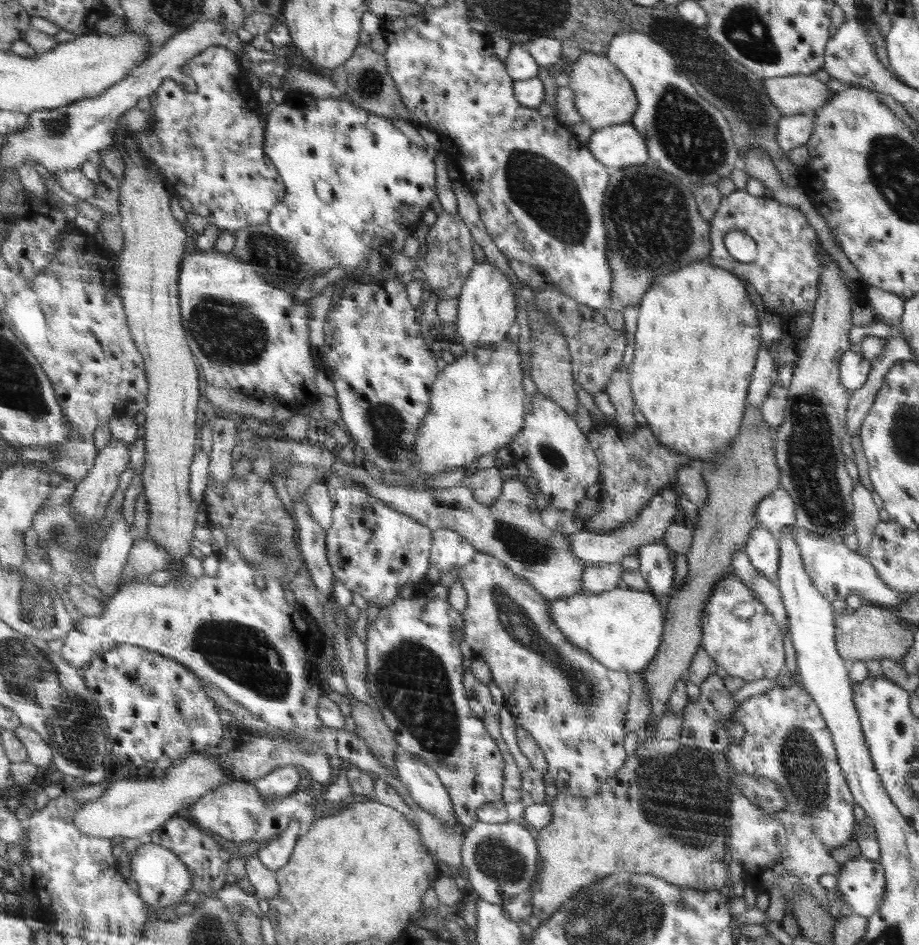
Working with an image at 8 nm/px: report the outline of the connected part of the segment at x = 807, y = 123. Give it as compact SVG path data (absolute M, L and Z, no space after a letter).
M813 114L782 117L777 124L777 143L788 156L790 150L806 145L813 129Z

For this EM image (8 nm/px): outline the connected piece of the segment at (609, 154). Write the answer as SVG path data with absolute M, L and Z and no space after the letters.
M632 122L594 130L587 145L598 162L615 169L650 163L648 141Z

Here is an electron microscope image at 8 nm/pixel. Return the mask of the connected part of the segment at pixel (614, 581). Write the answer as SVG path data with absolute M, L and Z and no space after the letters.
M596 563L585 567L580 593L600 594L617 588L623 568L620 563Z

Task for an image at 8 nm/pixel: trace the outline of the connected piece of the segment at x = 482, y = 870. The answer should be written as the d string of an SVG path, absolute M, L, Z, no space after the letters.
M478 820L465 831L464 842L461 845L461 864L464 865L466 877L473 886L475 897L502 905L502 896L516 896L531 886L530 880L536 872L536 842L530 836L530 832L520 823L510 821L490 824Z

